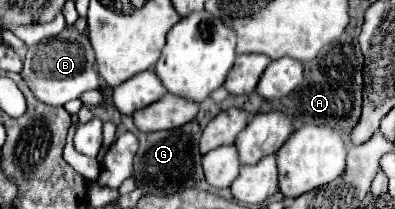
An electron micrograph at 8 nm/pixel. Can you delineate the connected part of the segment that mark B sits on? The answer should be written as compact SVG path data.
M65 28L59 36L31 46L25 54L21 76L33 96L49 106L63 106L65 102L79 98L83 92L101 86L101 78L95 70L95 54L91 42L87 34L79 34L75 28Z

